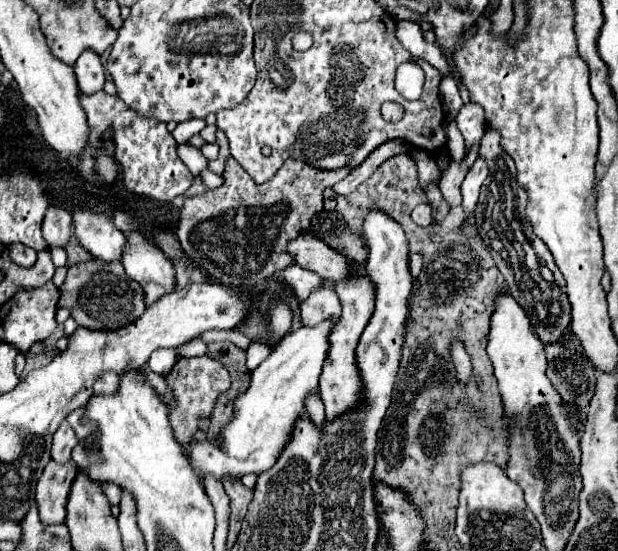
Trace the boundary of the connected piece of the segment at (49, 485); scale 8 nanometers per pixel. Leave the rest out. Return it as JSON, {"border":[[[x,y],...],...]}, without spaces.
{"border":[[[49,460],[43,470],[43,476],[37,482],[35,500],[39,504],[39,514],[43,524],[63,524],[65,522],[65,506],[71,492],[71,484],[77,476],[77,464],[73,460],[59,464]]]}

